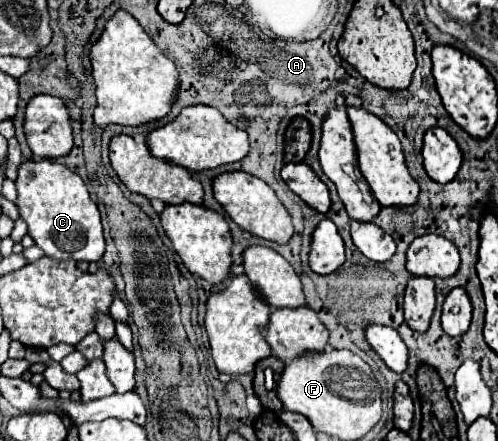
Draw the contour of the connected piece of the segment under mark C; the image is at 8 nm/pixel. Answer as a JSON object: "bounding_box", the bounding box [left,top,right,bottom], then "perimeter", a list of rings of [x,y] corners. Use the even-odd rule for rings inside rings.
{"bounding_box":[16,161,106,263],"perimeter":[[[24,161],[18,169],[16,189],[16,207],[28,225],[28,235],[48,257],[88,263],[102,259],[106,243],[102,237],[100,211],[90,199],[90,193],[80,175],[56,161]]]}

